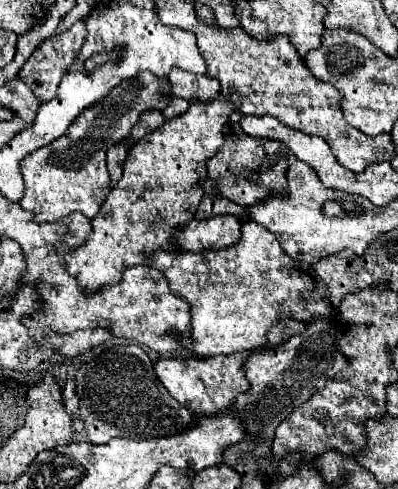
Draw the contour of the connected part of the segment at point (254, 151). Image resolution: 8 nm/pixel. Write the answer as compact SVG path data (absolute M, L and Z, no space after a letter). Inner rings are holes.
M228 123L224 127L224 145L208 161L208 175L212 179L216 179L216 185L226 199L230 199L238 205L252 207L272 193L284 193L286 191L286 163L278 161L276 165L270 167L268 161L264 159L264 151L262 151L264 143L266 143L264 139L252 139L250 135L244 135L240 131L238 123ZM252 171L258 171L258 177L256 177L256 181L250 183L246 177Z

